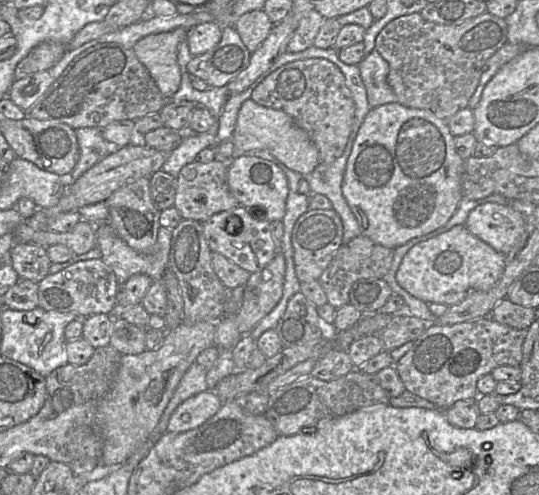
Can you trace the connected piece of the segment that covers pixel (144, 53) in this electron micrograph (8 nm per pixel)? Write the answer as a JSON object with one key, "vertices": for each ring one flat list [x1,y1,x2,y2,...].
{"vertices":[[177,28,151,34,140,39,133,48,137,59,146,67,166,100,170,100,180,87,178,46,186,41,188,30]]}

